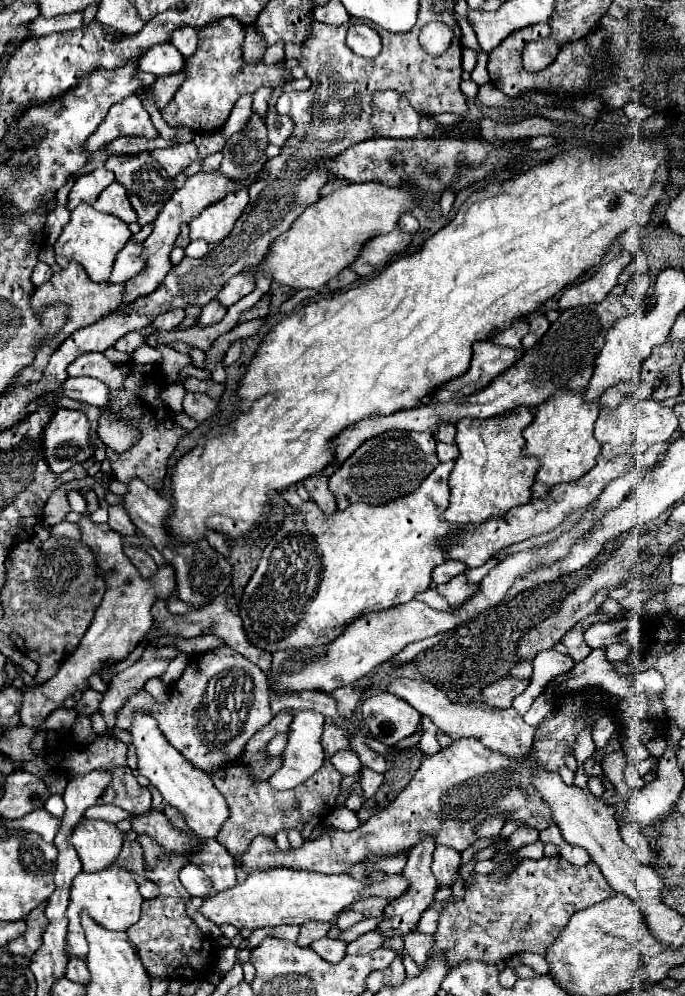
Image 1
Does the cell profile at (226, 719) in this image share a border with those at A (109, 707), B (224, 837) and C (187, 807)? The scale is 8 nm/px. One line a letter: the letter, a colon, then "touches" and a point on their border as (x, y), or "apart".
A: touches (124, 703)
B: touches (224, 769)
C: touches (167, 741)

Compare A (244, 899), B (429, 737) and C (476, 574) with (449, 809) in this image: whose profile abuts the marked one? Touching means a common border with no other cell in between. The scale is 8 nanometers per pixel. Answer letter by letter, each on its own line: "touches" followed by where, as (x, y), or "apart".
A: touches (296, 870)
B: touches (433, 754)
C: apart

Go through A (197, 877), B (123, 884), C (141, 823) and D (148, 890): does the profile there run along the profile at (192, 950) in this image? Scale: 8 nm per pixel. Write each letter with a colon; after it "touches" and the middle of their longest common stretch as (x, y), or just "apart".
A: touches (182, 883)
B: touches (139, 916)
C: touches (161, 846)
D: touches (153, 883)

